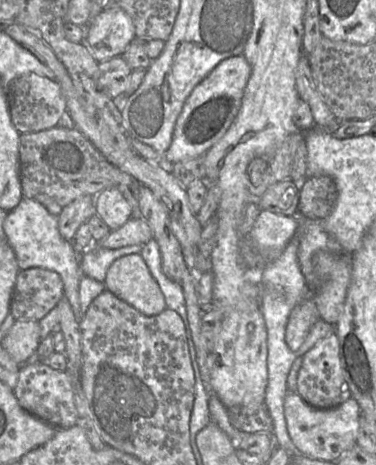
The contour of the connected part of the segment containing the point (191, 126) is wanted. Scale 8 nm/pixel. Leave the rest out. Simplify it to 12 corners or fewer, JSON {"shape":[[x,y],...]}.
{"shape":[[221,61],[185,101],[164,154],[130,138],[144,159],[205,154],[228,131],[251,66]]}

